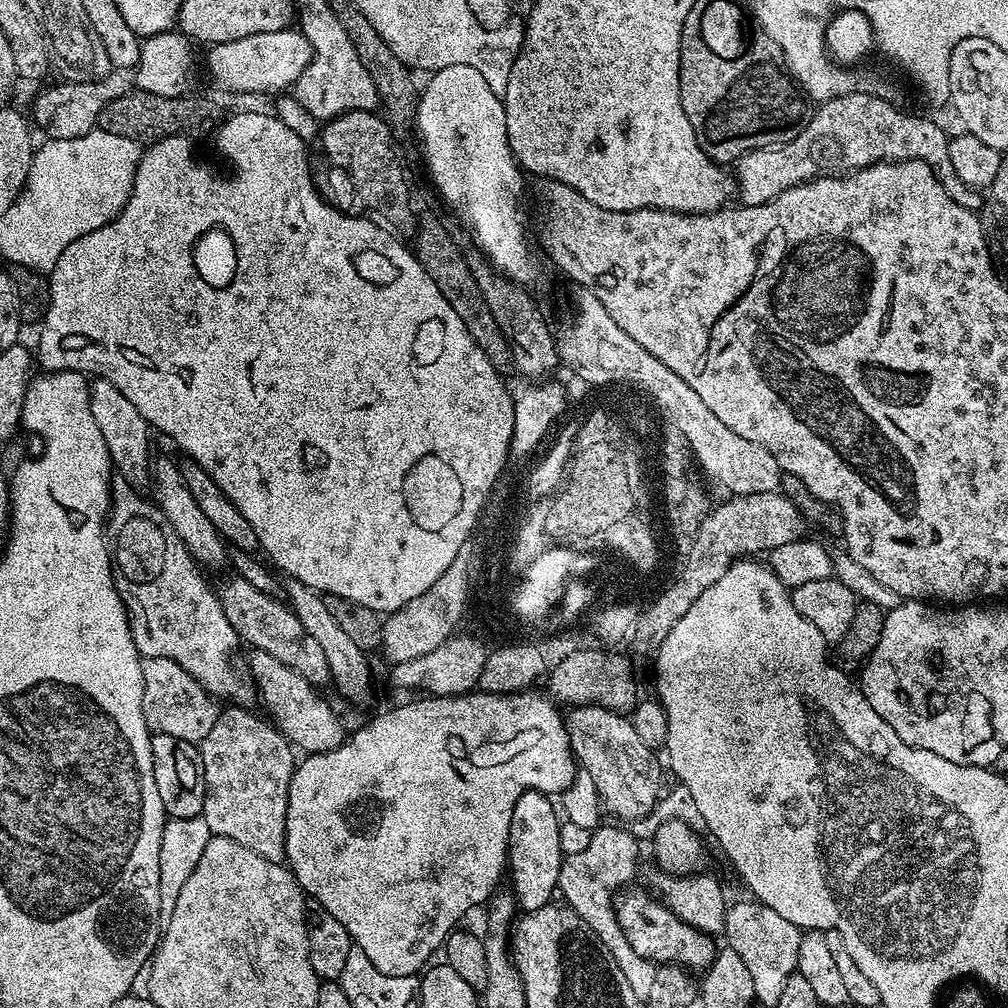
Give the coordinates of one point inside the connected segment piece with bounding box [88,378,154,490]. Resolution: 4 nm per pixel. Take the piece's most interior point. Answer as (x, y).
(126, 432)

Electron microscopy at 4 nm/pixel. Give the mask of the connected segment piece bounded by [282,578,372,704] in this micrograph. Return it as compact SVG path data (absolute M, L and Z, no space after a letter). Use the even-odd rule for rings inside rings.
M288 578L283 581L282 592L286 597L287 605L292 609L307 633L314 636L315 641L322 646L329 666L331 683L336 684L336 688L352 704L364 704L372 696L372 668L368 665L365 649L359 648L350 637L346 635L346 630L338 626L338 621L330 615L330 609L326 606L324 596L317 592L315 588L306 586L302 582Z

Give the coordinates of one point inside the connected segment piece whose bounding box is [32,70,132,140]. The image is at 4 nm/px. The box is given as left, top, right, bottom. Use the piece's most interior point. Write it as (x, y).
(66, 110)

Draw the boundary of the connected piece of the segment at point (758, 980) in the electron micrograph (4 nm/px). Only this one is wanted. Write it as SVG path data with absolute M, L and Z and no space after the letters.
M748 900L727 905L722 936L723 939L728 939L727 947L732 948L742 958L753 979L755 1003L775 1006L782 994L782 986L786 986L786 978L790 978L796 971L802 929L794 926L794 922L786 922L786 918L770 910L770 906Z

